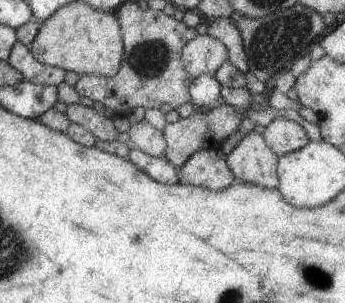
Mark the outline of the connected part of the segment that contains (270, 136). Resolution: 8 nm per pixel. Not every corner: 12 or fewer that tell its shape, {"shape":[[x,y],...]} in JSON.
{"shape":[[279,116],[262,137],[277,156],[309,141],[301,125]]}

